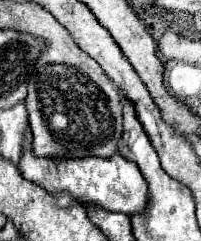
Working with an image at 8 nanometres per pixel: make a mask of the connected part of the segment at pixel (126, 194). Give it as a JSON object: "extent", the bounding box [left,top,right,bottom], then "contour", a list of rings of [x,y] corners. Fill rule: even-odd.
{"extent":[18,132,148,216],"contour":[[[26,132],[26,140],[22,146],[22,158],[18,162],[18,170],[24,178],[40,184],[42,188],[56,192],[70,192],[82,204],[98,204],[112,212],[124,212],[128,216],[138,214],[146,206],[146,192],[148,184],[140,172],[140,168],[120,156],[118,152],[110,158],[86,156],[86,158],[70,158],[70,160],[56,160],[56,158],[40,158],[32,152],[32,132]]]}

